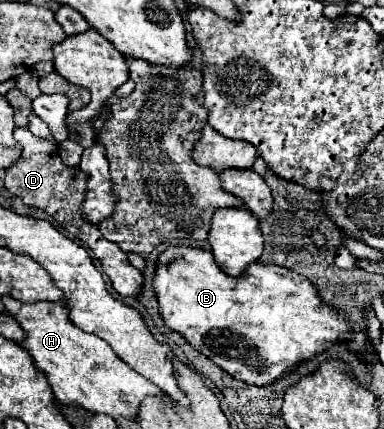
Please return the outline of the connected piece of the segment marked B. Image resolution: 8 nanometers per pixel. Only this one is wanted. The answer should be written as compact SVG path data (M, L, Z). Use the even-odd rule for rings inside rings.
M175 246L175 248L167 248L157 258L153 290L159 300L159 316L163 318L165 326L179 332L195 350L199 350L203 356L207 356L217 366L221 366L227 374L247 384L257 384L257 386L269 384L281 378L293 366L297 366L299 360L305 360L317 352L323 352L331 342L347 340L355 350L363 348L367 342L365 334L353 334L343 314L327 306L317 296L315 286L307 278L299 276L293 270L273 266L273 264L253 262L239 278L235 278L225 274L215 264L209 250Z

